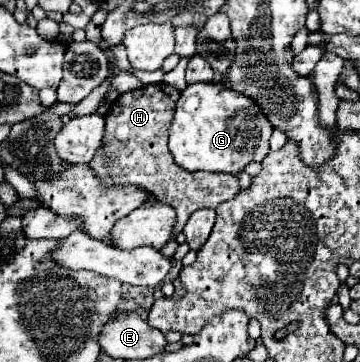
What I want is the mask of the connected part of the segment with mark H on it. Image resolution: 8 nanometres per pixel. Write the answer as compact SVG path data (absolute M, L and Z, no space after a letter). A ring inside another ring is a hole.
M165 82L141 86L137 90L121 94L105 116L105 136L103 144L97 150L95 158L89 162L95 176L103 182L103 186L111 184L135 184L157 200L167 202L177 212L175 234L163 246L163 254L173 258L177 250L177 236L183 232L187 218L199 208L215 208L225 200L231 200L239 194L239 178L235 174L207 174L207 172L189 172L173 162L167 134L169 124L173 120L173 110L179 102L179 90Z

